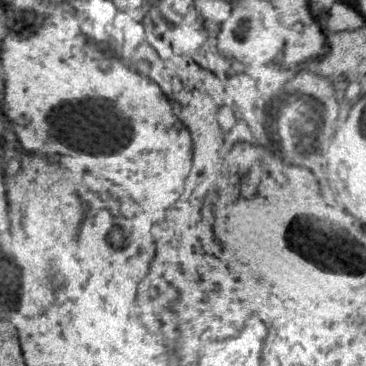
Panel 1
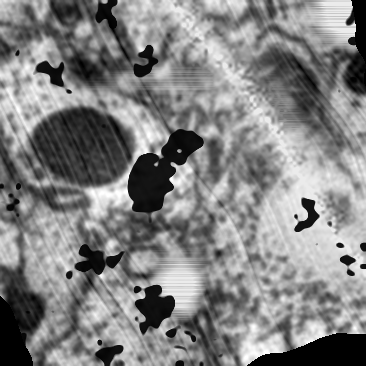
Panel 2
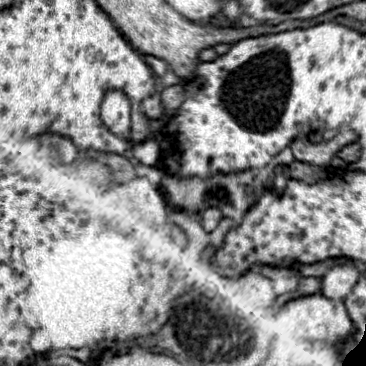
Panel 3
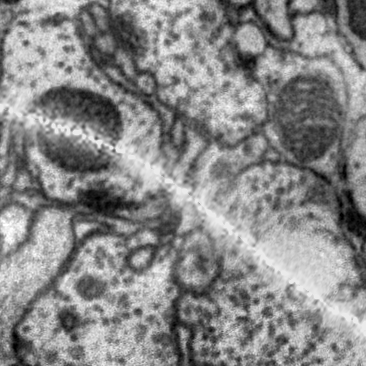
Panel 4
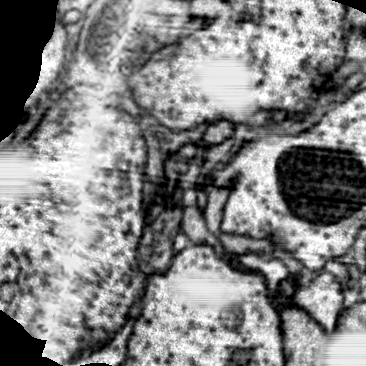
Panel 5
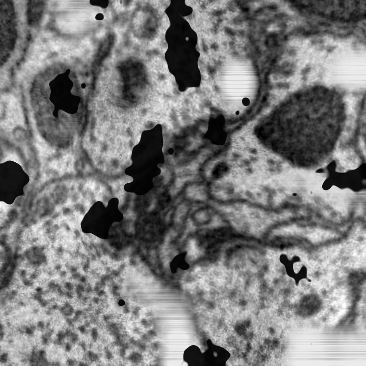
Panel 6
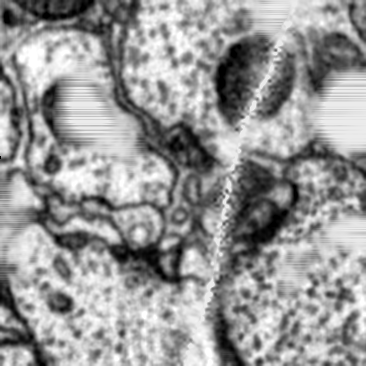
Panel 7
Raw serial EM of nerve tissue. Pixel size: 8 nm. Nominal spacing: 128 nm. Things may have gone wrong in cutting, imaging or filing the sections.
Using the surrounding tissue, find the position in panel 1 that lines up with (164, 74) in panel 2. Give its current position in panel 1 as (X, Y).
(175, 68)

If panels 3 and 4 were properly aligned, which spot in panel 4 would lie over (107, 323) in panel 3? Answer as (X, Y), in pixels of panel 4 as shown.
(323, 227)

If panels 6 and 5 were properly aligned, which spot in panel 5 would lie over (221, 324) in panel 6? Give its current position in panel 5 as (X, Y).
(156, 325)

